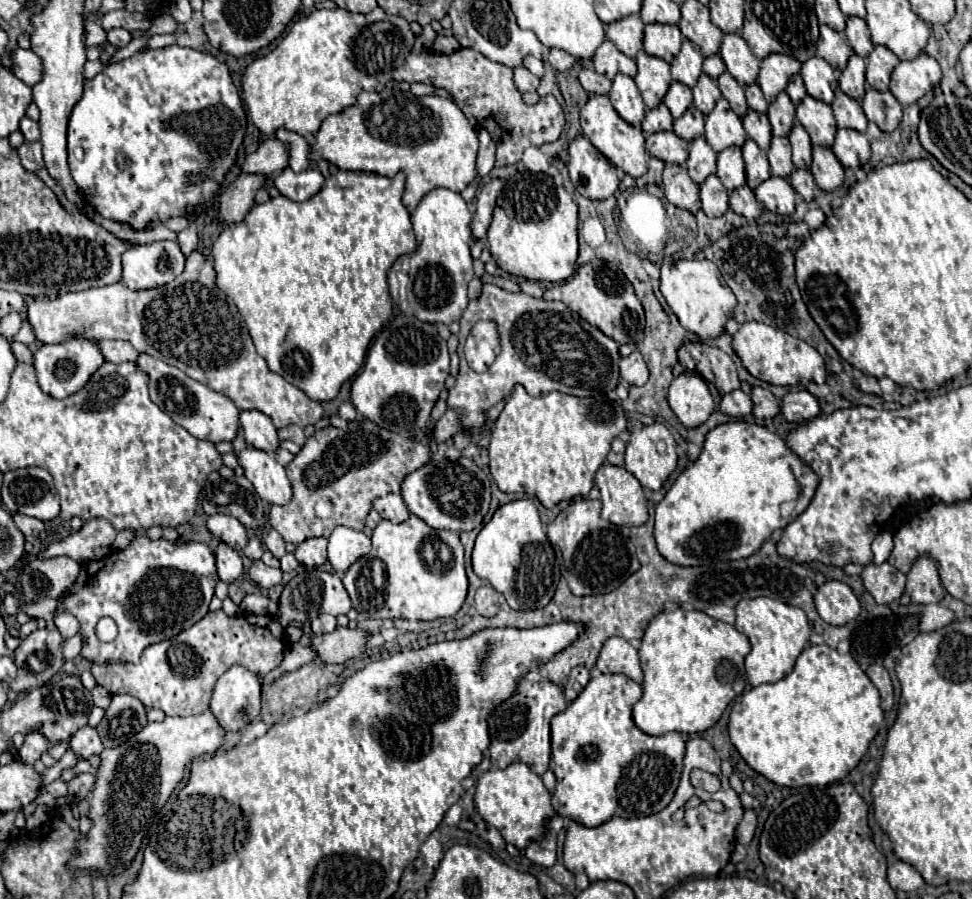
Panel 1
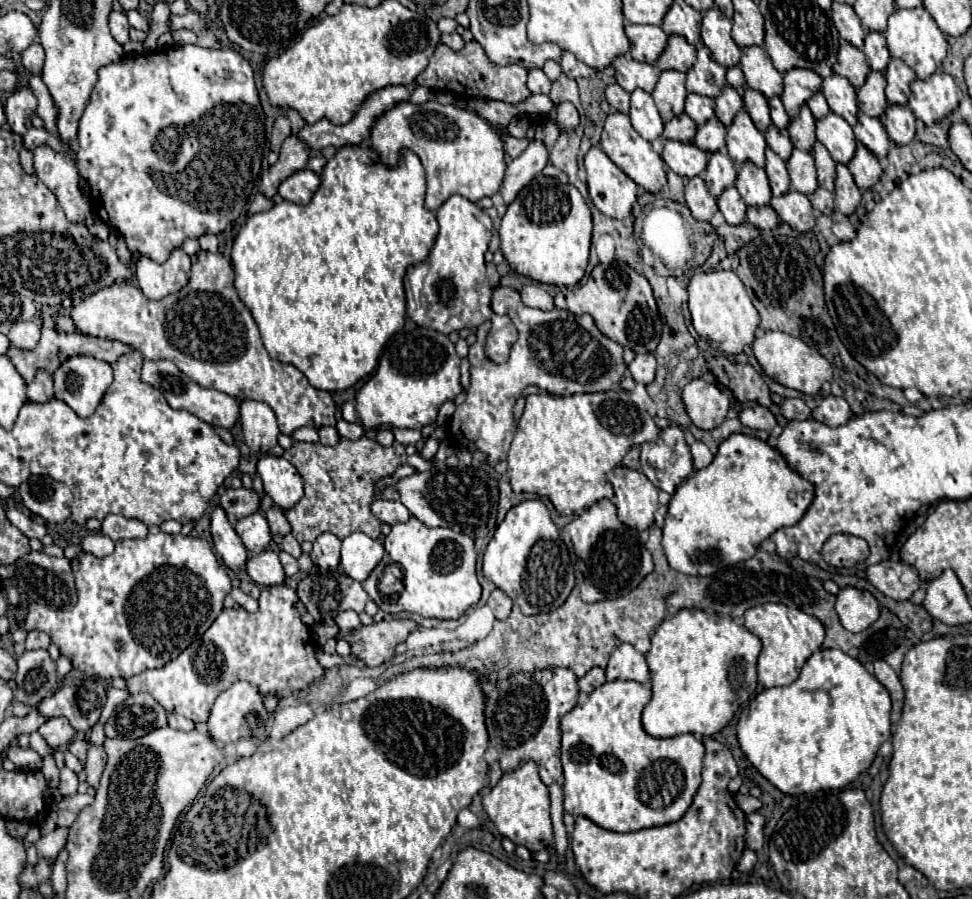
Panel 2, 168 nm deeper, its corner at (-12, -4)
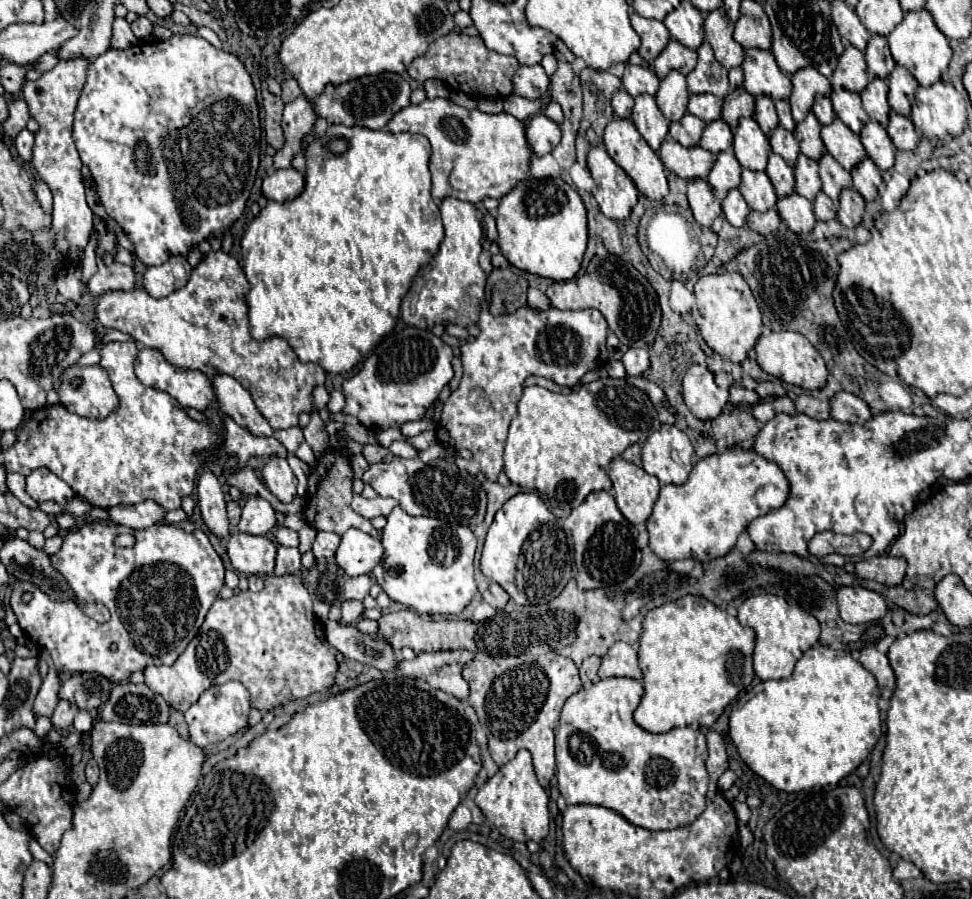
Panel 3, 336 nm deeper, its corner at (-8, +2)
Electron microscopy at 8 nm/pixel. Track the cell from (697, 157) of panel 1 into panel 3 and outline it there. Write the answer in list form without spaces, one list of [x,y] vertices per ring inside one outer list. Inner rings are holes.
[[[731,148],[717,156],[715,166],[711,168],[707,180],[709,180],[711,188],[713,188],[713,194],[719,200],[723,200],[729,190],[739,188],[739,184],[741,184],[741,164],[737,162]]]

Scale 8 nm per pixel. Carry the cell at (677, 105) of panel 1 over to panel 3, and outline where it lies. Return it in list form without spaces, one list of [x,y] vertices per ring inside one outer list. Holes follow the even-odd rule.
[[[713,94],[689,96],[689,114],[701,118],[707,124],[721,118],[721,108],[723,108],[723,98],[715,98]]]

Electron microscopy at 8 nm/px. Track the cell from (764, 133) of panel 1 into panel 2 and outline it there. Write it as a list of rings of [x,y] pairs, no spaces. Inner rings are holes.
[[[771,124],[771,126],[767,128],[767,132],[765,132],[765,140],[767,140],[769,148],[771,148],[775,154],[779,154],[783,160],[787,160],[787,156],[791,156],[793,144],[791,144],[791,140],[789,140],[789,136],[787,136],[787,130],[777,128],[775,124]]]

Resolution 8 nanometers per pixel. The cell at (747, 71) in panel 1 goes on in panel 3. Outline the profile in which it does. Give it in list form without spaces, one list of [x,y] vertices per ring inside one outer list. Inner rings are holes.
[[[751,48],[743,60],[745,90],[753,96],[769,96],[773,100],[787,100],[791,96],[791,78],[783,74],[769,50]]]

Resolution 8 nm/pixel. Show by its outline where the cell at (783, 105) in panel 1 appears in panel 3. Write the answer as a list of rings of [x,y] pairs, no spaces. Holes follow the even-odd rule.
[[[807,114],[807,118],[803,122],[797,124],[795,128],[795,138],[801,146],[801,152],[811,158],[811,160],[819,160],[825,154],[825,144],[821,140],[821,124],[817,122],[817,118],[811,114]]]

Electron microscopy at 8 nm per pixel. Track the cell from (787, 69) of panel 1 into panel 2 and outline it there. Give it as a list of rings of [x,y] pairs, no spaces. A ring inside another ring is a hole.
[[[791,68],[783,72],[783,94],[781,102],[789,114],[789,118],[795,118],[799,114],[799,106],[805,104],[815,92],[821,88],[821,76],[813,70],[805,68]]]

